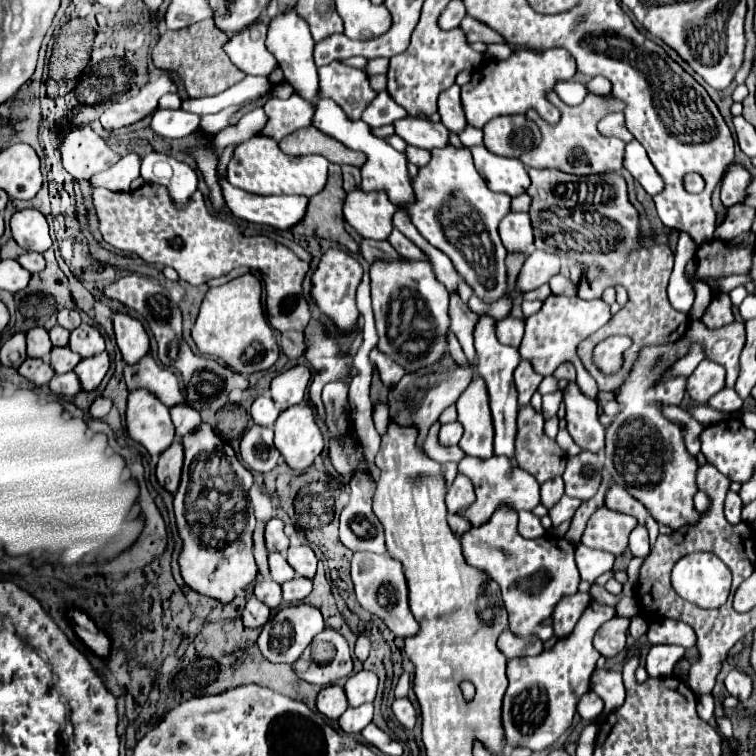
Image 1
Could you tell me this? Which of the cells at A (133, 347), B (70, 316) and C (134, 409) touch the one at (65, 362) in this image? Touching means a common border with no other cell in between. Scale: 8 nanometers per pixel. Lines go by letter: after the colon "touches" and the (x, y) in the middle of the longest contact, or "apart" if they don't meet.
A: apart
B: apart
C: apart

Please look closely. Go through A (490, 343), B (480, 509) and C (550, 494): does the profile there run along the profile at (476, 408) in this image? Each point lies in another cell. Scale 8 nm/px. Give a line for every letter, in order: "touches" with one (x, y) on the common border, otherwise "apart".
A: touches (489, 409)
B: touches (479, 457)
C: apart

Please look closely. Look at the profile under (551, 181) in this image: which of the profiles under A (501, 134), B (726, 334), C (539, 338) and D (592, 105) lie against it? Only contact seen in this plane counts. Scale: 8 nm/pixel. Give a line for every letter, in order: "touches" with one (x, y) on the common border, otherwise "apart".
A: apart
B: touches (684, 332)
C: touches (580, 357)
D: touches (573, 174)

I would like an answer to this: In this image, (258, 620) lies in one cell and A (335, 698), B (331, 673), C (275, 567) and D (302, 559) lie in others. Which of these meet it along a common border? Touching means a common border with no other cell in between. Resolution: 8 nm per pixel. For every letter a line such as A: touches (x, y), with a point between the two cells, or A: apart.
A: apart
B: apart
C: apart
D: apart

